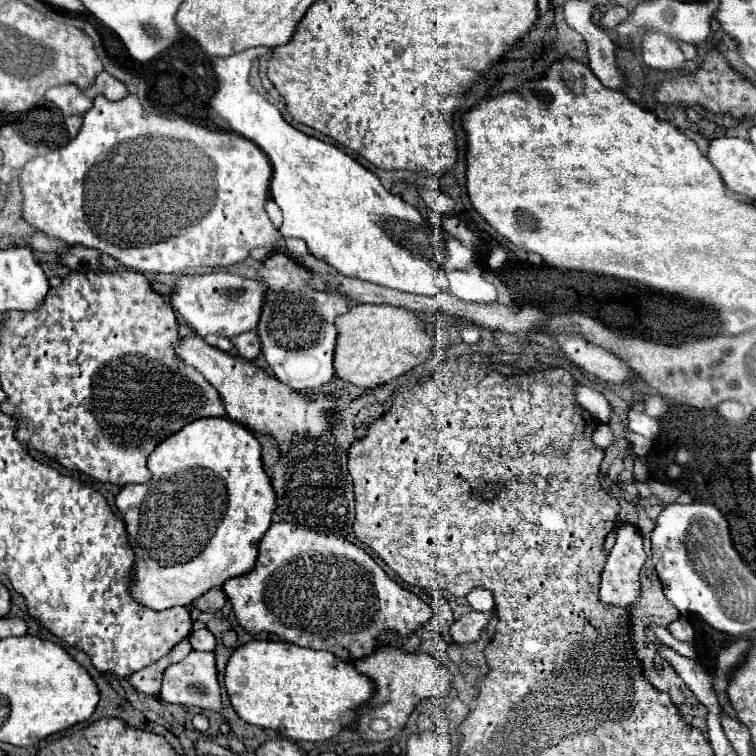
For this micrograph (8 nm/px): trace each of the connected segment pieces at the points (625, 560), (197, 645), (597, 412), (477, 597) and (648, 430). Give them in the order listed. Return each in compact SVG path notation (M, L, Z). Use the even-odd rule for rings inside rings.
M622 523L616 531L616 543L608 555L606 567L602 571L602 581L600 581L600 591L598 599L604 605L616 605L616 607L632 607L640 599L640 569L646 563L646 553L642 547L642 535L640 529L632 523Z
M206 627L196 629L190 635L190 643L192 643L192 649L196 649L196 651L214 651L216 649L216 639Z
M576 385L574 387L574 397L576 397L576 403L584 411L592 413L602 423L608 423L608 417L612 415L612 409L610 409L606 397L600 391L596 391L592 387L586 387L586 385L582 385L582 387Z
M476 587L466 595L466 599L468 599L468 603L470 603L470 607L474 611L490 611L490 609L494 609L494 595L488 589Z
M630 411L628 413L628 427L638 433L644 435L646 439L656 439L660 433L660 425L658 419L646 415L646 413L638 413L638 411Z

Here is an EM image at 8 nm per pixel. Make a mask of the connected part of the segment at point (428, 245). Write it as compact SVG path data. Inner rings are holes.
M258 47L212 59L218 81L212 109L234 133L250 139L268 155L274 167L272 199L284 213L280 233L304 239L310 255L348 277L432 297L436 291L428 287L428 281L418 281L418 265L430 263L442 269L450 283L450 295L468 303L494 303L496 287L484 279L484 269L472 249L464 247L444 227L424 221L420 213L416 215L412 205L386 191L380 179L350 155L288 125L280 111L248 83L252 61L266 51L268 47Z

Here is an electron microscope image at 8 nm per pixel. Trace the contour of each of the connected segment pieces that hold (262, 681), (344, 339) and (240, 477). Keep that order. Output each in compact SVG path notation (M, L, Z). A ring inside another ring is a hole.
M250 641L234 649L226 665L224 685L240 719L302 741L326 741L338 735L358 717L356 709L374 691L374 683L368 677L336 655L282 641Z
M354 305L336 319L336 329L334 375L362 389L374 389L400 377L434 353L434 333L428 333L424 323L402 307Z
M206 417L206 419L200 419L200 421L192 421L192 425L186 425L184 429L170 435L166 441L162 441L156 447L156 451L148 459L148 469L152 471L152 479L148 483L126 485L116 495L116 507L124 515L130 547L134 549L134 555L136 555L136 563L134 563L136 581L132 583L132 595L136 599L140 599L140 603L144 603L144 605L148 605L156 611L170 609L170 607L176 607L176 605L188 607L192 601L202 597L206 591L210 591L214 587L222 587L224 581L228 581L232 577L238 577L242 573L248 573L254 567L256 555L258 555L258 543L260 543L262 535L268 531L268 527L272 523L272 515L276 511L276 491L272 487L272 481L270 481L268 473L264 471L264 465L262 465L262 459L260 459L260 443L246 427L242 427L242 425L238 425L230 419L224 419L224 417Z

